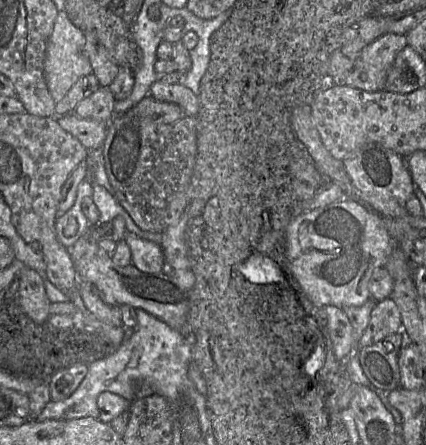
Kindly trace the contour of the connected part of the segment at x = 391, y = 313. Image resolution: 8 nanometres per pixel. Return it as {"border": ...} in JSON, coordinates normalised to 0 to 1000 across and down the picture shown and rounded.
{"border":[[[913,667],[880,679],[866,726],[843,766],[843,782],[876,775],[934,746],[944,746],[944,719],[923,672]]]}

